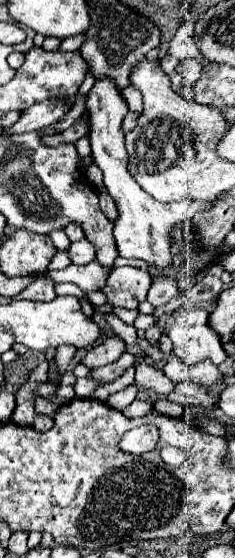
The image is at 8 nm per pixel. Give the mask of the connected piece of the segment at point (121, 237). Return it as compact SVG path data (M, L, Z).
M95 83L89 91L85 113L91 119L91 149L93 149L93 161L103 171L105 187L109 195L115 199L119 209L119 219L115 223L115 241L121 257L133 257L143 259L151 267L165 271L173 265L173 257L169 251L169 229L181 221L193 217L197 211L205 211L211 207L209 203L197 203L197 201L181 201L181 203L159 203L149 193L145 193L137 181L131 177L127 169L127 151L125 151L125 133L121 133L121 121L127 115L127 101L119 95L119 91L113 91L109 83Z

